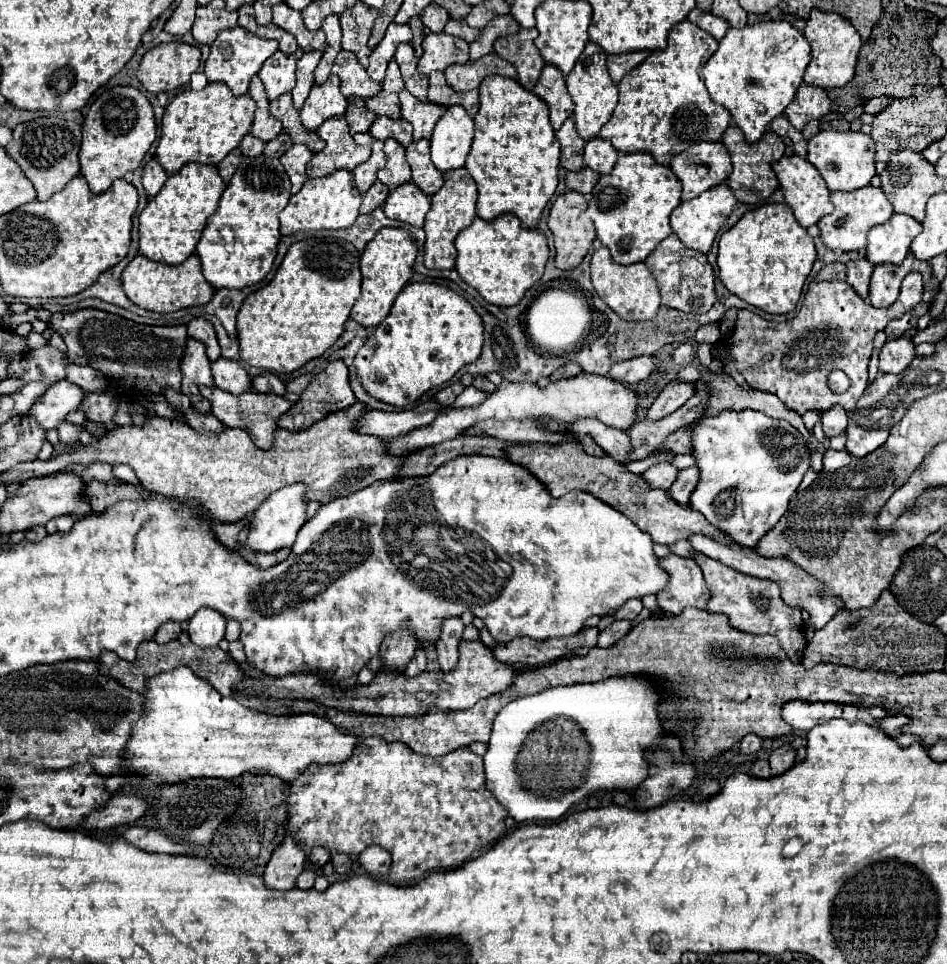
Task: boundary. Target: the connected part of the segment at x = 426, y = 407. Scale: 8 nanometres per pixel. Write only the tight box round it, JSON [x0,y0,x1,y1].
[353,400,443,440]

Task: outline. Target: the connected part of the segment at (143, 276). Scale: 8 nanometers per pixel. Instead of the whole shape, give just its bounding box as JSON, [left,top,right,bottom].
[121,254,215,312]

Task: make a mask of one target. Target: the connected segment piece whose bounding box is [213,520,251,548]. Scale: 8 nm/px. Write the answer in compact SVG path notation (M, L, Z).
M250 521L235 522L235 524L217 524L213 528L215 536L225 544L225 548L233 548L233 542L239 542L239 533L242 529L248 529Z

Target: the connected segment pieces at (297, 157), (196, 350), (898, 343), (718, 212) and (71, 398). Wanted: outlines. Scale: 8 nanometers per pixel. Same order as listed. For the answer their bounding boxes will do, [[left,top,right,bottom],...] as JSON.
[[279,144,313,194],[181,338,215,414],[879,336,915,374],[671,184,737,254],[29,380,85,430]]

